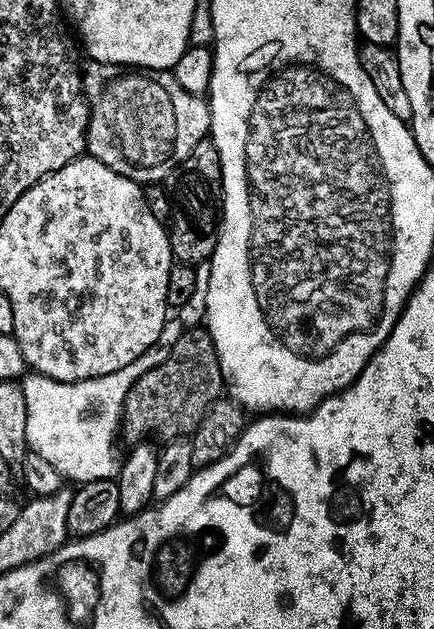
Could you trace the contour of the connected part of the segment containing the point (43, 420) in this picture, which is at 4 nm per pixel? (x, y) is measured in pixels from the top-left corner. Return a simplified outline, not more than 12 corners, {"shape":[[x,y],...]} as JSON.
{"shape":[[184,332],[105,376],[22,379],[27,445],[65,480],[115,478],[123,405]]}

